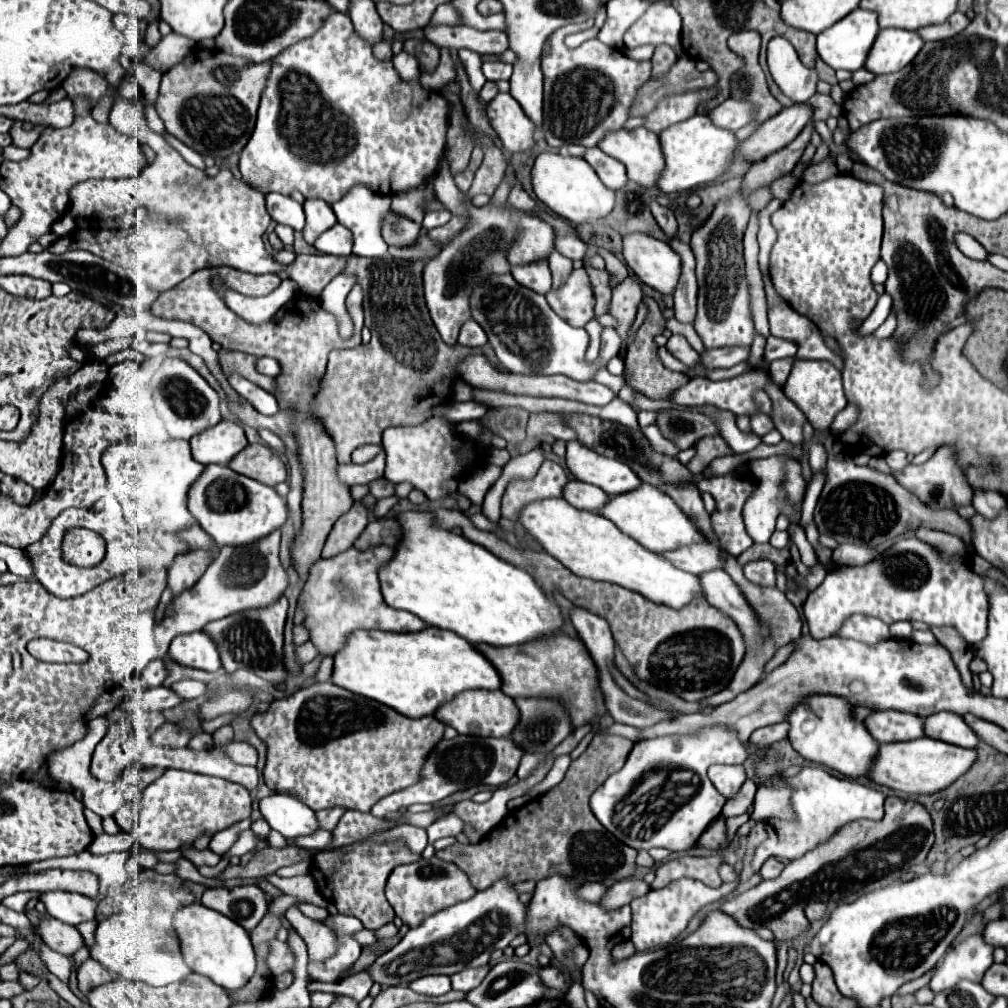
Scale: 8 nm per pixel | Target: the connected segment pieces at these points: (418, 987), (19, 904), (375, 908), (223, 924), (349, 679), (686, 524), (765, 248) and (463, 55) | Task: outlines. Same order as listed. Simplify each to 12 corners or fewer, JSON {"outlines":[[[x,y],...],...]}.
{"outlines":[[[446,975],[420,977],[408,985],[416,993],[444,995],[452,989]],[[36,891],[16,893],[2,899],[2,905],[14,911],[24,911],[30,899],[40,899]],[[402,841],[314,855],[324,899],[366,929],[394,919],[384,883],[418,861]],[[200,903],[174,929],[188,967],[228,991],[256,973],[250,935]],[[438,627],[354,631],[332,681],[408,717],[500,673]],[[658,487],[612,497],[600,515],[654,553],[706,543]],[[773,199],[759,213],[758,262],[768,272],[770,251],[777,238],[770,217],[783,202]],[[460,49],[466,75],[474,93],[480,93],[486,77],[482,75],[480,55]]]}

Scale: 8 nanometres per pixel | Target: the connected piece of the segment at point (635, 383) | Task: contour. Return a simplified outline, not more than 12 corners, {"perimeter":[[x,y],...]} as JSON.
{"perimeter":[[652,297],[648,319],[628,347],[628,385],[664,397],[688,377],[662,365],[654,337],[664,315]]}

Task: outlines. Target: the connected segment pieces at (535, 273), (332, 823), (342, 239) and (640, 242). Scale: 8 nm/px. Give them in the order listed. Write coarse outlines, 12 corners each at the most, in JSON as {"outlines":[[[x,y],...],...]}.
{"outlines":[[[546,259],[512,265],[512,277],[542,295],[552,287]],[[332,807],[318,811],[316,817],[322,829],[332,831],[344,807]],[[340,223],[324,231],[314,247],[328,255],[350,255],[352,233]],[[646,233],[624,237],[624,259],[638,279],[672,295],[682,261]]]}

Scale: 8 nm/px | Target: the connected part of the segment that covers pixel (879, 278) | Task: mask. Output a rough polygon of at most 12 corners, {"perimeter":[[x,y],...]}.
{"perimeter":[[880,259],[872,268],[874,284],[884,284],[888,267]]}

